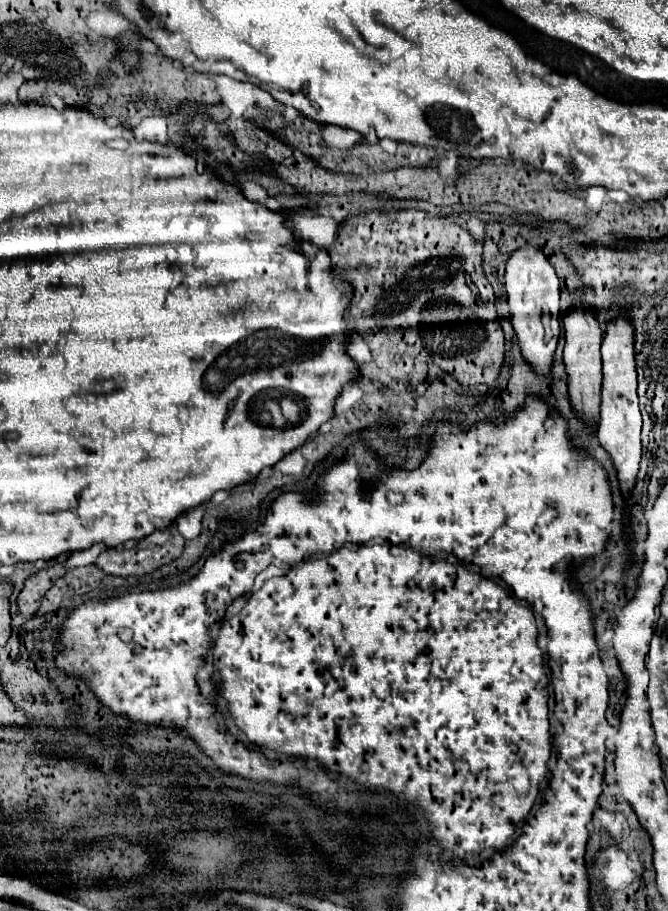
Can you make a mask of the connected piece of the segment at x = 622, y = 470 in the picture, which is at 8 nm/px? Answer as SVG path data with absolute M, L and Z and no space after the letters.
M620 314L614 320L606 322L604 342L602 342L602 404L600 404L600 424L598 424L598 440L608 450L614 466L618 470L620 488L626 494L636 480L638 464L640 464L640 428L642 418L638 410L638 394L636 394L636 362L634 362L634 324L628 316Z

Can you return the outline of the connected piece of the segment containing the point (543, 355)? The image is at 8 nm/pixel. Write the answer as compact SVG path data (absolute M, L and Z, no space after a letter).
M542 248L514 250L506 262L506 294L510 320L528 364L538 374L548 374L560 334L560 280Z

